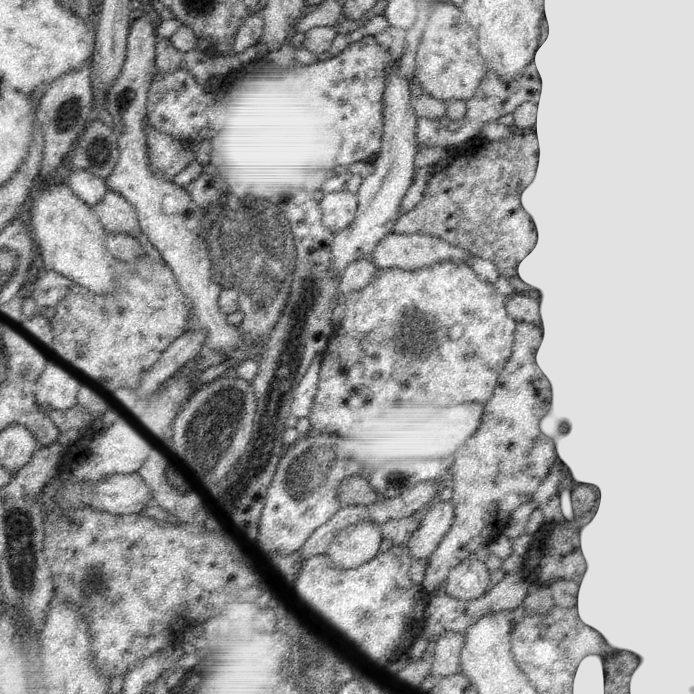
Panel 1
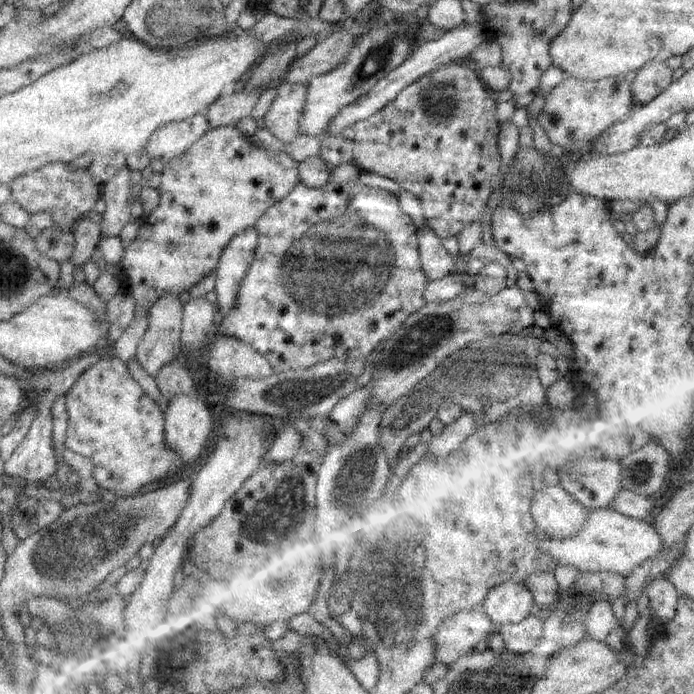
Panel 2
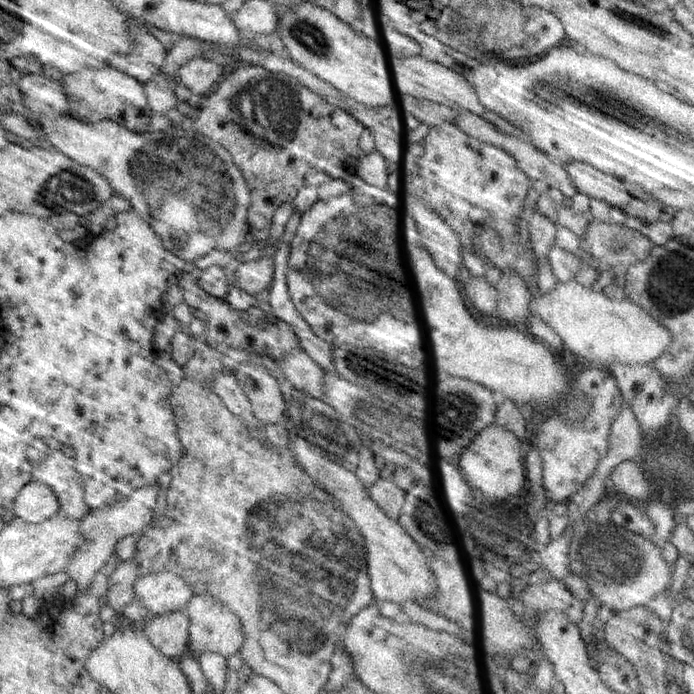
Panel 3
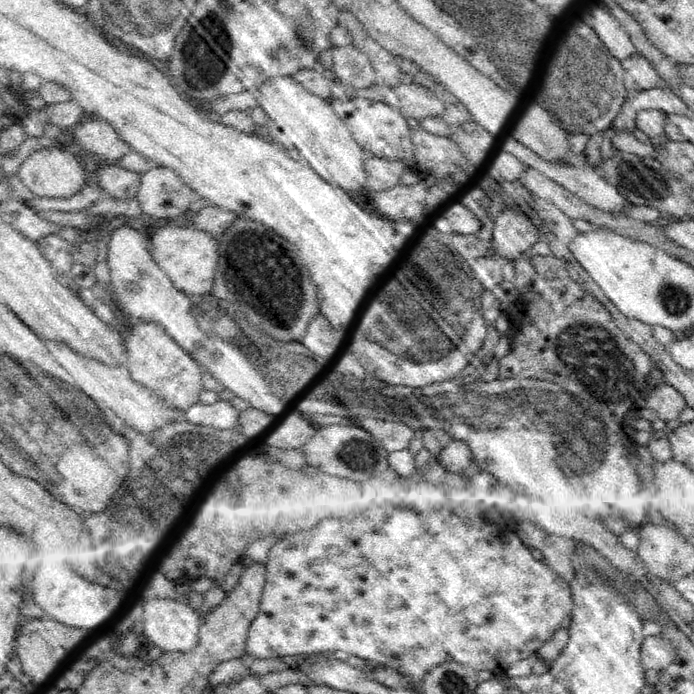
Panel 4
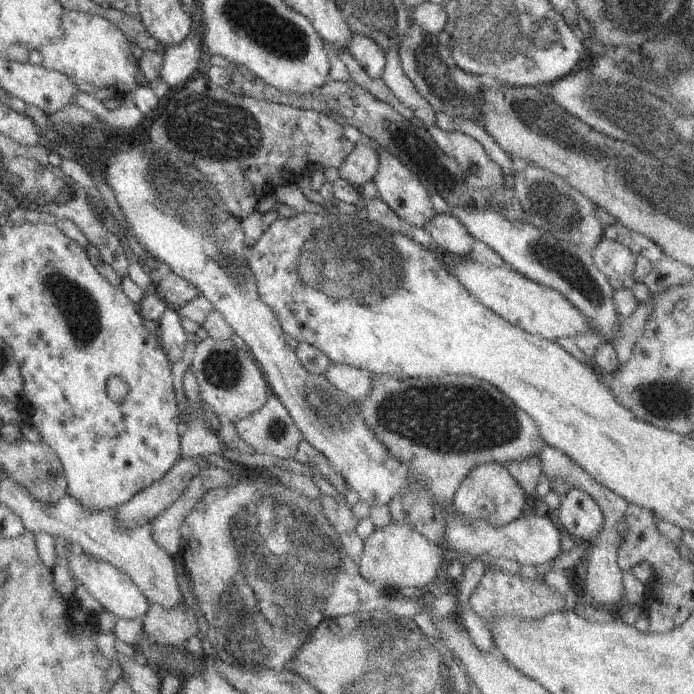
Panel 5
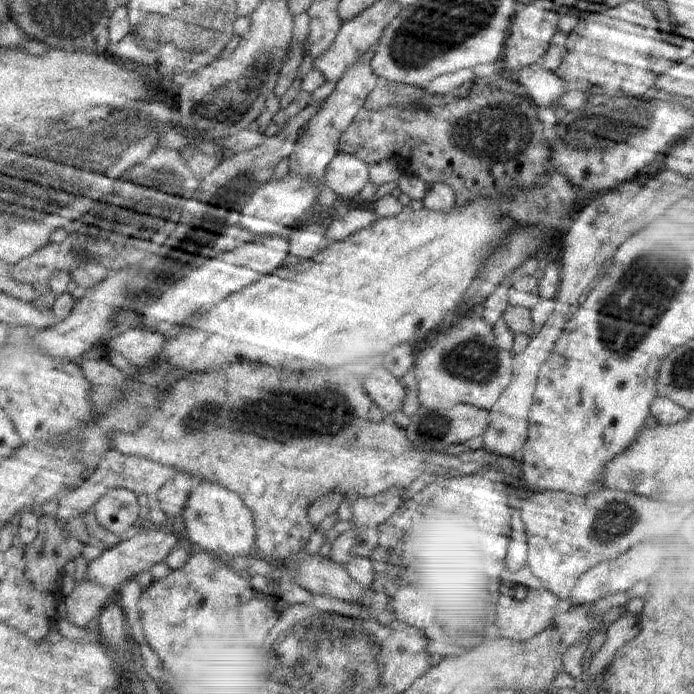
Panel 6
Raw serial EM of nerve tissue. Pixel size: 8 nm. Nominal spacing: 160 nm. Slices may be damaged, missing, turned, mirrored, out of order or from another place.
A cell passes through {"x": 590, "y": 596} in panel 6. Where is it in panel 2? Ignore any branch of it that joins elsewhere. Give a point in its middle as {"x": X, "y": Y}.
{"x": 510, "y": 602}

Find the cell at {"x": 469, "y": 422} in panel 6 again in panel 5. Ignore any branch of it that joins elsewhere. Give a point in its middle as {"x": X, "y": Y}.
{"x": 272, "y": 431}

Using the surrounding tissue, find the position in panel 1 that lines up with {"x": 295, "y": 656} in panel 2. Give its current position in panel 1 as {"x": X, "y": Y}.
{"x": 108, "y": 507}

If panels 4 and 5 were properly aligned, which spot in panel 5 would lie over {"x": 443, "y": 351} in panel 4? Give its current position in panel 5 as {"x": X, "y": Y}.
{"x": 296, "y": 259}

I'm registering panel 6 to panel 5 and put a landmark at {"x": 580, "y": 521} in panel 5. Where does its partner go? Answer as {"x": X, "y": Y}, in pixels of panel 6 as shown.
{"x": 113, "y": 521}

